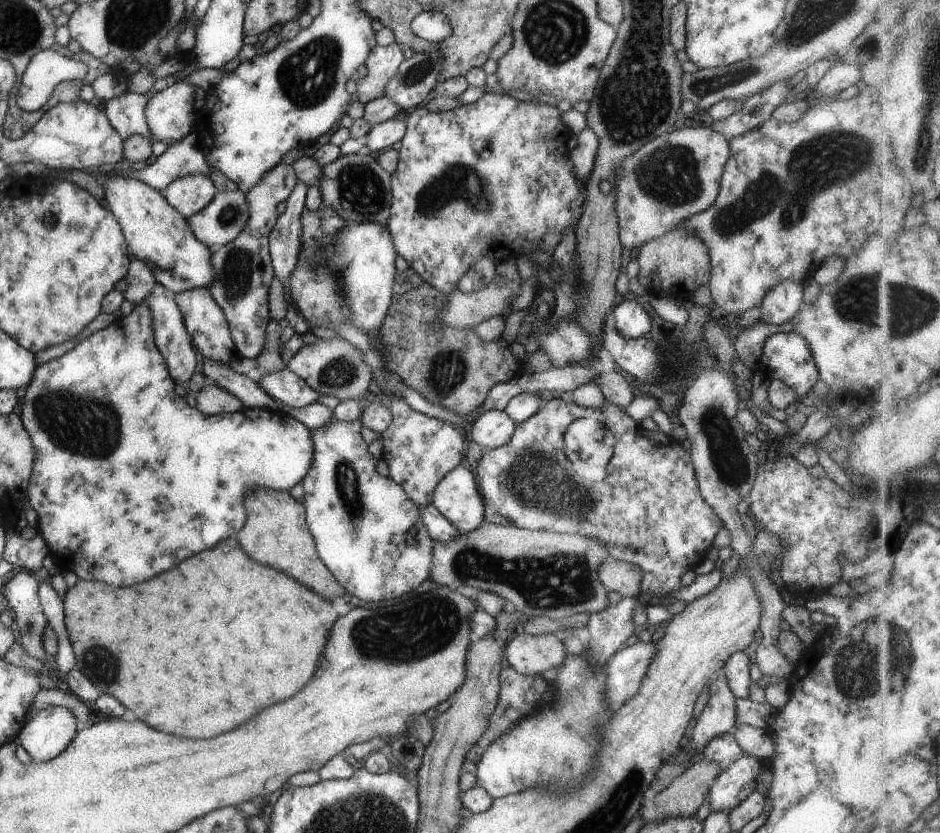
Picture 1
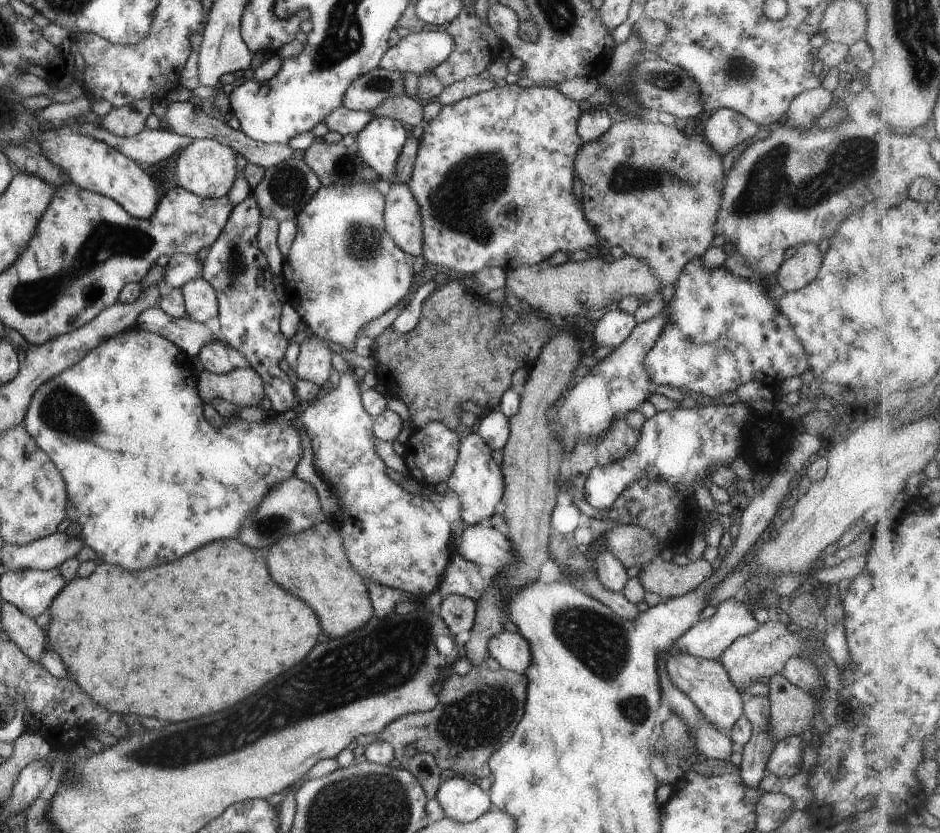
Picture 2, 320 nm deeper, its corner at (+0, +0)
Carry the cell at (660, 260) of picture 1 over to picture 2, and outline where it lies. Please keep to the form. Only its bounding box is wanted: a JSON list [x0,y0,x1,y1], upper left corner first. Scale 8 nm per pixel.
[505,251,663,320]

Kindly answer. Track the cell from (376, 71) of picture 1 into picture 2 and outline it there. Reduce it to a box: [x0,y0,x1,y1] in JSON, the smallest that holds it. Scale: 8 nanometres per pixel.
[378,28,452,76]

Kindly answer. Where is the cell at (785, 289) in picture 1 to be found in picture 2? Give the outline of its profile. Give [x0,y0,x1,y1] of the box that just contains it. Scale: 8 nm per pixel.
[770,243,822,293]

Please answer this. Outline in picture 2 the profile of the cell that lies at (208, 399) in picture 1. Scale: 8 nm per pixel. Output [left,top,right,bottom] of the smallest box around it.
[196,367,264,408]

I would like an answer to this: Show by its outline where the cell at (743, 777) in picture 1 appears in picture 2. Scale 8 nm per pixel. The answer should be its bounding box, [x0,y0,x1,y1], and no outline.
[765,735,807,777]

